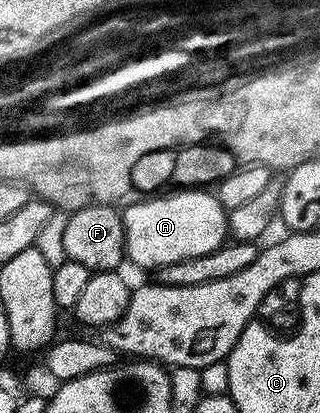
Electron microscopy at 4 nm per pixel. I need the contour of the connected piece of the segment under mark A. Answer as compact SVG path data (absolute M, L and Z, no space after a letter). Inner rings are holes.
M175 190L172 196L159 194L154 198L140 199L122 209L123 229L127 239L125 253L128 261L132 260L139 268L158 269L164 264L181 262L185 258L197 258L223 247L228 239L227 212L219 205L219 199L207 190Z

